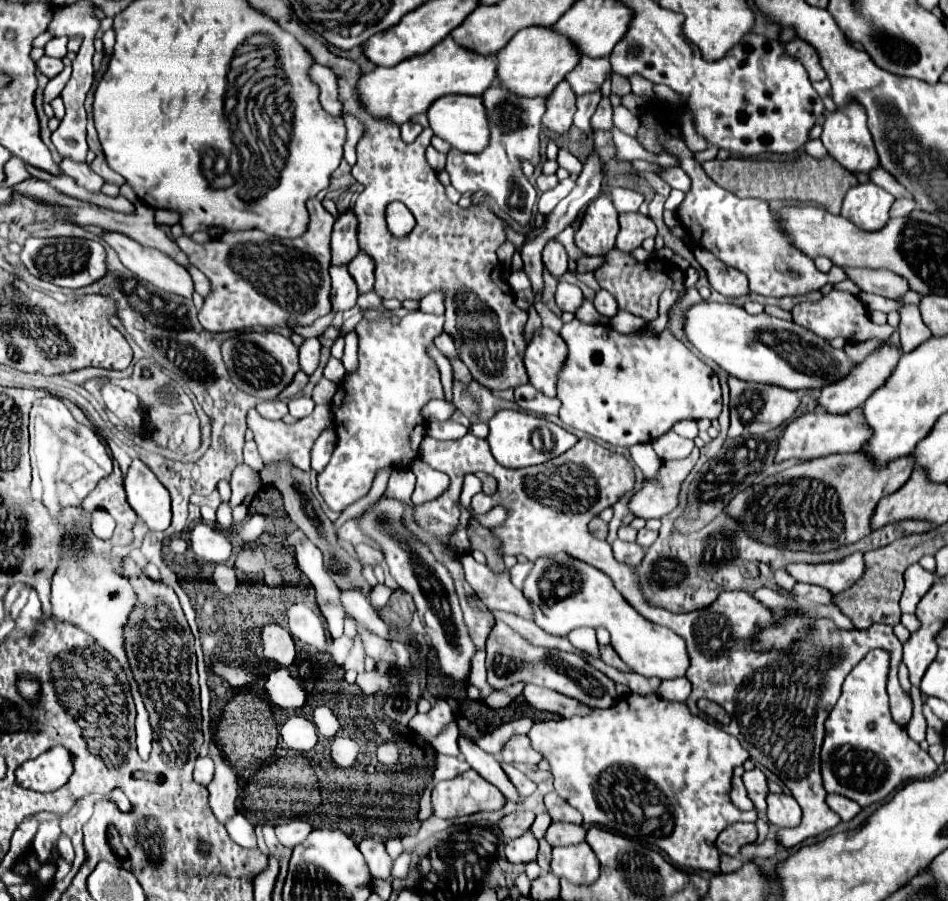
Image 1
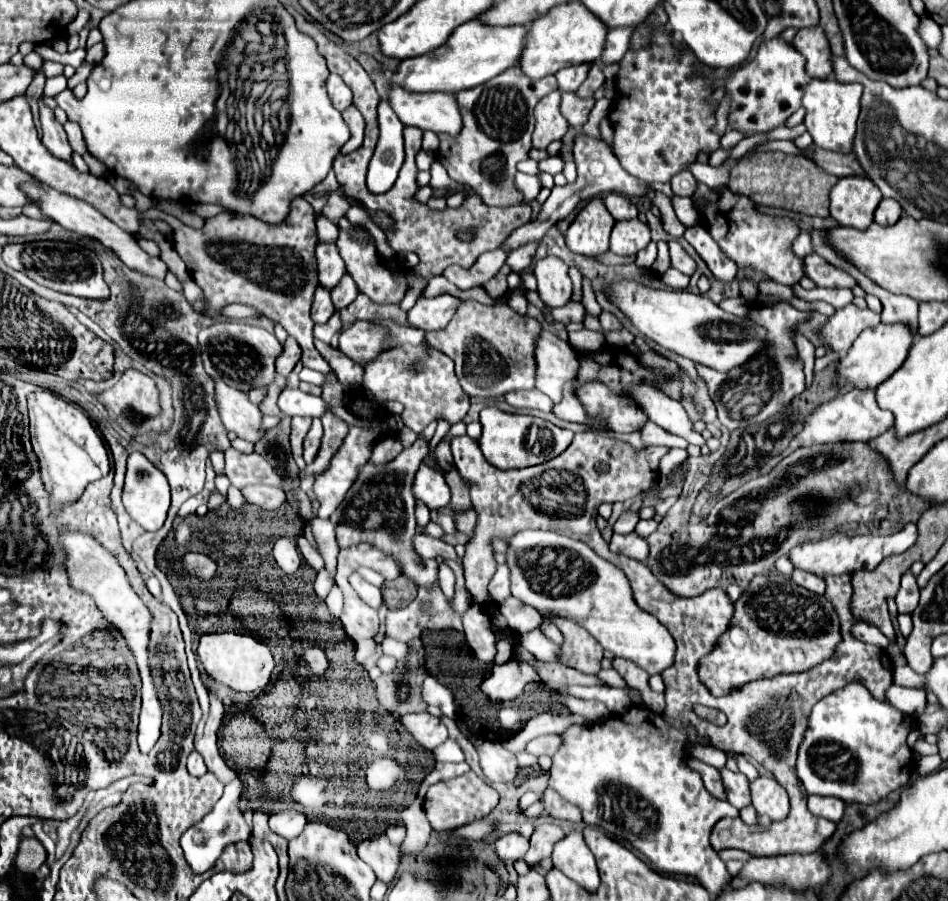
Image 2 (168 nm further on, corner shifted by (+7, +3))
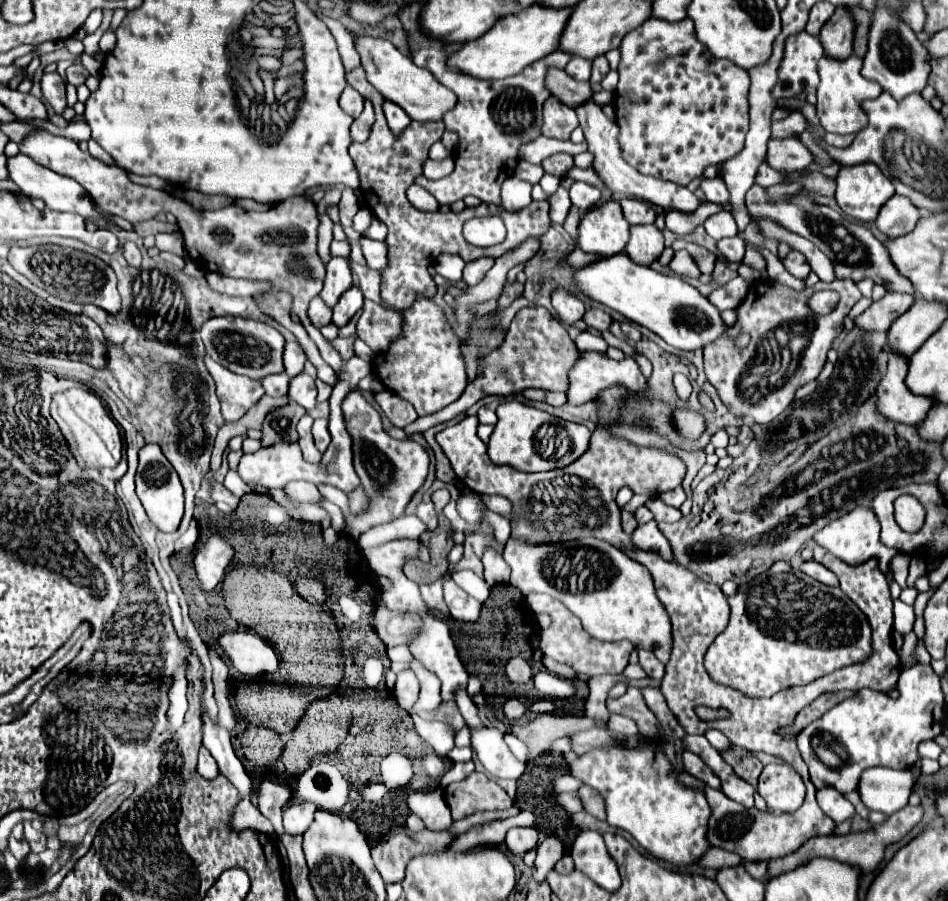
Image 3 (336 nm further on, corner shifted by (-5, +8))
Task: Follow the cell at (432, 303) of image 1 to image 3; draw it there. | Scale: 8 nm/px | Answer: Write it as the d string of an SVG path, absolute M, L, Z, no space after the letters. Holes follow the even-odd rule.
M482 256L480 260L472 260L464 266L464 282L466 286L476 286L484 276L486 272L492 268L494 260L490 256Z

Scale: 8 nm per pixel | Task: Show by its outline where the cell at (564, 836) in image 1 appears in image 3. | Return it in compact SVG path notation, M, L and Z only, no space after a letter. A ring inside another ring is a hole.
M550 836L538 846L538 856L534 862L534 874L532 874L532 884L540 884L546 880L548 872L554 868L554 864L562 858L564 846L558 838Z

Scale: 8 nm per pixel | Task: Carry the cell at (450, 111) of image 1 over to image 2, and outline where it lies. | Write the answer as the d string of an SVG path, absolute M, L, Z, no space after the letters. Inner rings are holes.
M390 85L390 105L404 125L448 135L462 131L462 115L450 93L404 93L398 85Z

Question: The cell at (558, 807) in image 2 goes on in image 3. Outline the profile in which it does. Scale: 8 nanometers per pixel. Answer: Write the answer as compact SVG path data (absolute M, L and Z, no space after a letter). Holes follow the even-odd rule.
M582 786L580 796L582 796L582 802L584 802L584 810L588 810L598 820L606 820L606 804L604 804L604 798L602 798L600 792L596 792L590 786Z

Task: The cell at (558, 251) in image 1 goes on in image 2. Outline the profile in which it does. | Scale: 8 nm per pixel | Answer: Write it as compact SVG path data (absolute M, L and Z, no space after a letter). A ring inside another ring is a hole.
M548 255L544 259L538 259L534 273L538 279L540 299L548 307L560 307L570 301L572 281L568 277L568 265L560 257Z

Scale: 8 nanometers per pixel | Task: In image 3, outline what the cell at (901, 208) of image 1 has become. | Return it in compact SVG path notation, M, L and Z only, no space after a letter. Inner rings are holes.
M892 196L878 212L874 224L888 238L898 238L914 230L920 218L918 208L906 196Z

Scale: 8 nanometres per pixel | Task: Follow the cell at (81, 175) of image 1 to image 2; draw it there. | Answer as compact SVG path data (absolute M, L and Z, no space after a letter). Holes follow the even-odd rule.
M40 99L40 123L42 123L42 143L58 159L72 163L72 147L68 143L64 127L54 119L52 109L48 109Z

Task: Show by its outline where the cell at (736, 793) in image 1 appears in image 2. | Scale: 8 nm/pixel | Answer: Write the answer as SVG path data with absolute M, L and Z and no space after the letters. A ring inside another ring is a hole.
M692 761L692 769L700 769L700 775L704 775L704 785L706 789L716 797L716 799L726 799L726 789L722 783L722 775L716 767L710 767L702 761Z

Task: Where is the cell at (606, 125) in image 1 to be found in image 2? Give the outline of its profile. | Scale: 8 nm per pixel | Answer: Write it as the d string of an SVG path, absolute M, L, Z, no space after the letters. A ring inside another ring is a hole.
M562 93L562 115L568 119L570 127L580 129L594 107L596 99L580 99L574 93Z

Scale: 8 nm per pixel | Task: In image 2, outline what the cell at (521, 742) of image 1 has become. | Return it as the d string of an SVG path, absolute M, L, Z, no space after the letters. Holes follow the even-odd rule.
M542 735L542 737L536 737L536 739L528 741L524 751L532 753L536 757L540 757L540 755L550 755L552 757L556 753L558 745L560 745L560 737L558 735Z

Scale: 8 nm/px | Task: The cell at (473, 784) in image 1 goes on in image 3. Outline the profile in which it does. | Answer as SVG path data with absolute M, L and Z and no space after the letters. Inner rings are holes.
M474 772L462 782L450 784L446 788L446 802L454 820L482 810L508 810L514 804L492 778L480 772Z

